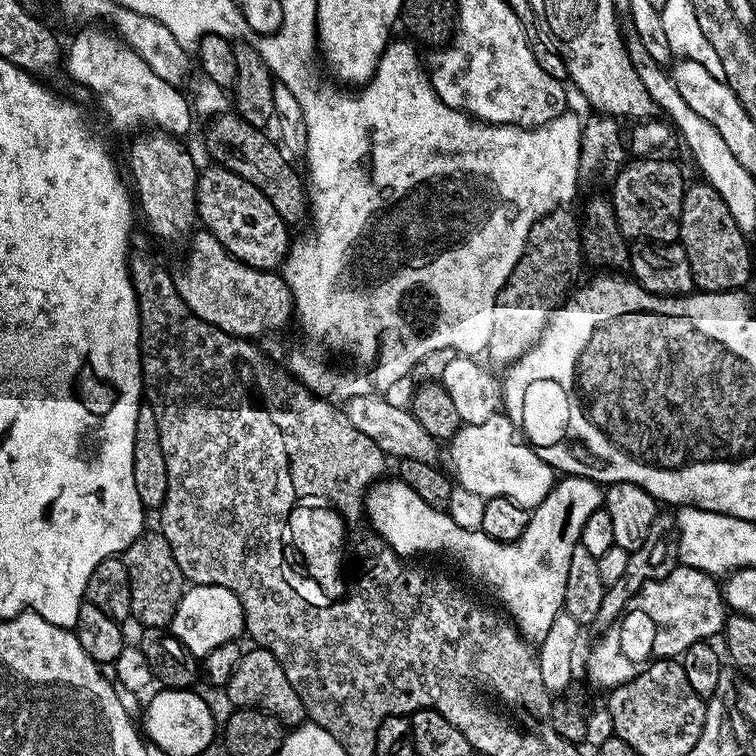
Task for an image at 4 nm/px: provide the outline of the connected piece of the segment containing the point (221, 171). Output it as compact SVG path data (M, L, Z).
M211 166L196 177L196 215L208 233L243 264L251 268L276 270L283 265L290 247L289 225L270 206L270 198L228 168Z

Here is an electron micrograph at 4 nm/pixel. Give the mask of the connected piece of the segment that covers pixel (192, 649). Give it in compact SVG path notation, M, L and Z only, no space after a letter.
M194 584L185 591L178 602L178 608L174 611L170 625L172 635L186 646L190 655L203 658L223 644L231 644L239 641L245 635L244 611L242 602L226 586L214 586L213 584Z

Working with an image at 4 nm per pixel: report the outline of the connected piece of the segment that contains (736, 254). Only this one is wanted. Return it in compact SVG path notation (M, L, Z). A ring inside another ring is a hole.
M707 182L689 183L682 198L682 214L680 215L679 244L684 247L686 258L690 262L693 285L702 292L734 292L744 290L748 279L752 276L752 256L748 253L746 233L730 218L730 210L726 202L714 191Z

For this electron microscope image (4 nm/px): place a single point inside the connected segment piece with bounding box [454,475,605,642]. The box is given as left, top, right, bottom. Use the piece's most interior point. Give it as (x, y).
(529, 574)

